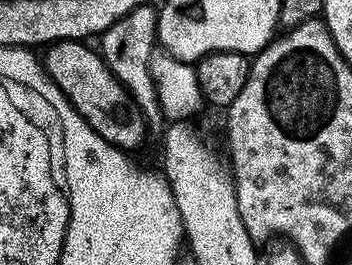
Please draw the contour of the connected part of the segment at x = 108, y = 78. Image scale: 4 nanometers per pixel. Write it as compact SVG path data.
M61 39L60 42L51 44L45 50L48 52L44 59L42 55L43 74L67 97L82 121L86 121L86 125L90 125L90 129L94 129L98 137L102 137L113 147L136 147L144 139L145 117L103 58L88 46L87 42L75 39Z

